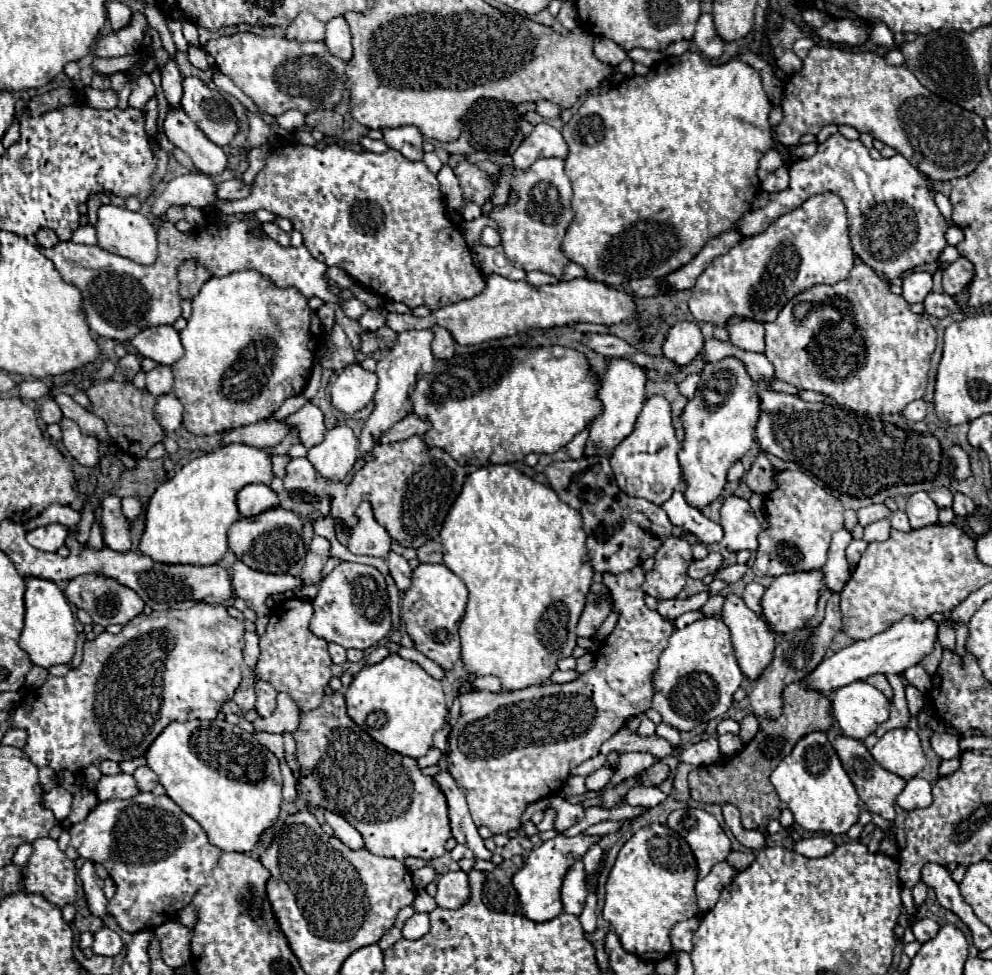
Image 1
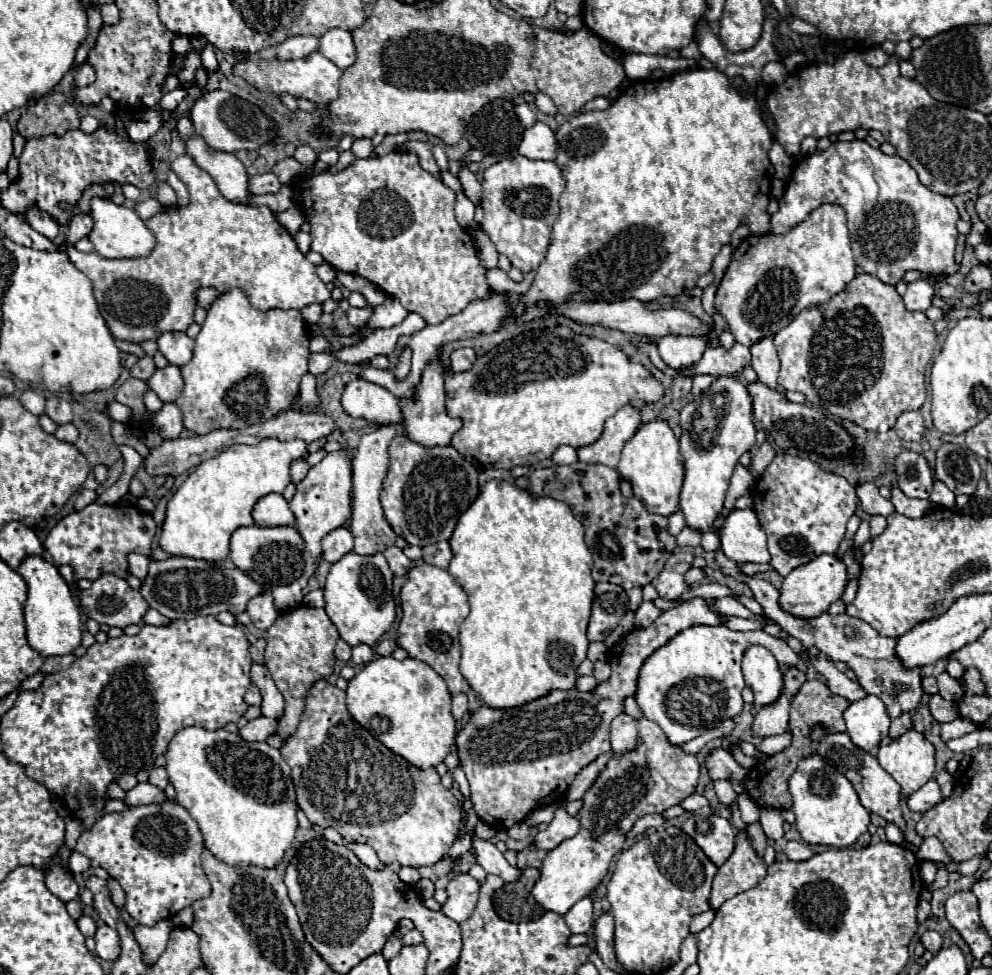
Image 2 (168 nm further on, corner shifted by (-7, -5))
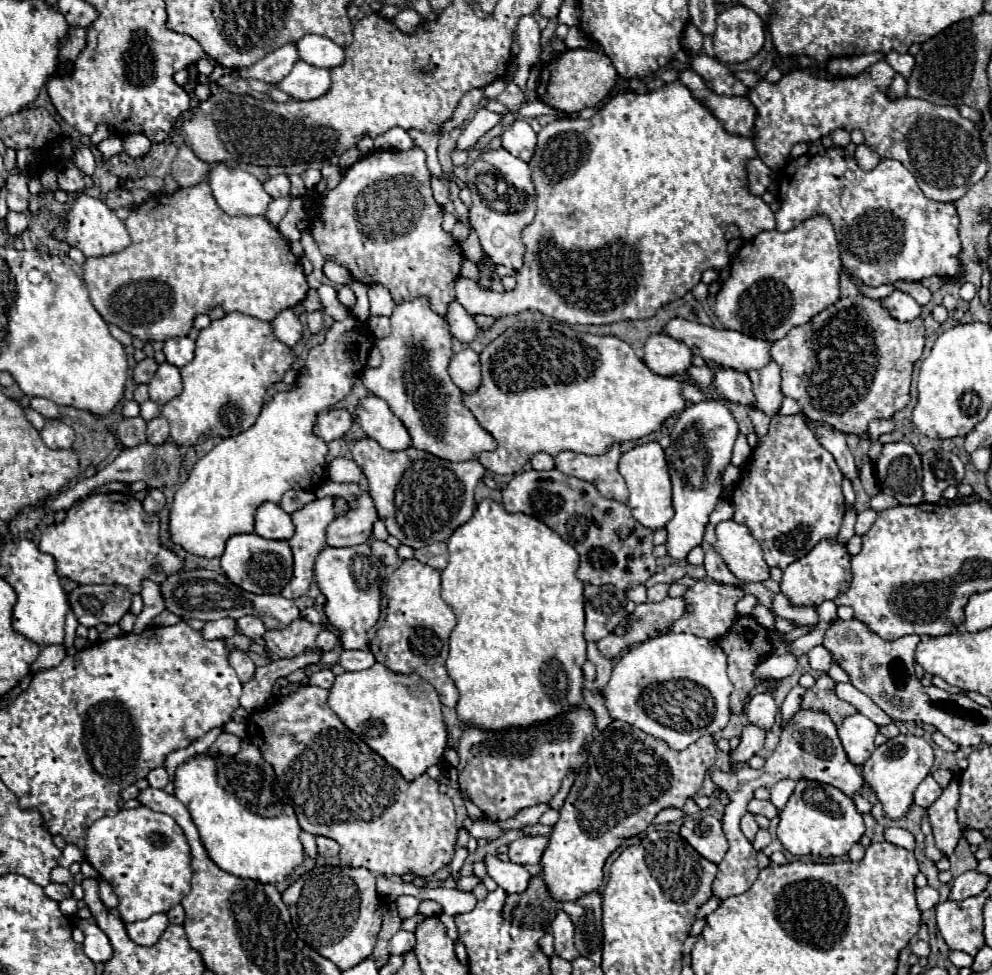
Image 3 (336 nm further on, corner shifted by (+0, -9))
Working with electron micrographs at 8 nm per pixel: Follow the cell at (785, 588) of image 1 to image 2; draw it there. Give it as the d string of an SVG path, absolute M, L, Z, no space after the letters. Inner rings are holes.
M821 554L819 558L813 558L811 562L797 566L795 570L791 570L781 586L781 606L783 610L787 610L793 616L799 618L815 618L823 612L827 612L827 608L841 598L845 586L847 586L849 578L847 578L847 566L845 562L837 556L837 554Z

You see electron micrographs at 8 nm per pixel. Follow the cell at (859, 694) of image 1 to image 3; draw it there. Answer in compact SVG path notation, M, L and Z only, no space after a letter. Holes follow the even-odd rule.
M860 712L844 718L842 726L838 728L838 736L848 754L848 760L856 766L862 766L870 758L876 734L878 726Z

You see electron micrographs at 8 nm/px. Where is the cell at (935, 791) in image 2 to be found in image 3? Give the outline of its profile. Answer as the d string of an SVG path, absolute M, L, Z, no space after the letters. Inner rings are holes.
M928 774L922 782L920 782L920 786L916 788L916 792L914 792L914 804L916 806L920 806L920 808L930 808L938 798L940 798L940 794L942 794L942 788L936 784L936 780Z

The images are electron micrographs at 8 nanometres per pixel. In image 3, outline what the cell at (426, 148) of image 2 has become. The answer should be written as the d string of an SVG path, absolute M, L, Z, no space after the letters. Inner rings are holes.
M432 176L432 178L430 178L430 186L432 186L432 192L434 192L436 202L438 202L440 206L444 206L444 204L448 202L448 186L446 186L446 182L442 182L440 178Z

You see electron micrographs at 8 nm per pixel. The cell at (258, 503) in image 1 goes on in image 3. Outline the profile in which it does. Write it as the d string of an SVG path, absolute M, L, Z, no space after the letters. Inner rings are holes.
M264 502L256 510L256 534L270 540L290 540L294 534L294 524L290 520L290 514L286 514L280 504Z

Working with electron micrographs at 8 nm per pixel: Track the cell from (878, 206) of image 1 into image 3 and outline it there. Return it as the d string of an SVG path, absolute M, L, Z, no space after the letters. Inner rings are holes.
M832 146L826 154L804 154L790 160L784 168L784 174L778 180L778 198L780 208L776 212L776 230L788 232L816 214L826 214L836 228L844 268L866 286L882 286L896 280L918 282L934 274L952 278L960 270L960 220L956 208L952 204L926 198L918 188L916 178L898 160L882 160L874 170L866 172L858 166L854 156L844 156L842 146Z

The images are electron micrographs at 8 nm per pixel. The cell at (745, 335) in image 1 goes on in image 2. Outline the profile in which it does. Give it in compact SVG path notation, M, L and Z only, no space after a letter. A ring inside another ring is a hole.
M763 338L751 344L751 368L757 372L759 382L769 386L771 390L777 388L777 374L779 374L779 356L773 346L773 338Z

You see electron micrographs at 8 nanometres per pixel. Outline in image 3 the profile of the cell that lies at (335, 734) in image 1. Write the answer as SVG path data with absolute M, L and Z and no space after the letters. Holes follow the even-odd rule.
M302 686L298 692L276 698L274 706L256 710L248 720L248 738L274 766L280 784L294 802L300 828L314 836L328 836L340 844L340 860L352 868L368 868L372 874L432 876L448 864L456 852L456 814L452 800L440 794L438 782L428 774L408 782L380 754L370 750L344 722L330 710L328 690Z

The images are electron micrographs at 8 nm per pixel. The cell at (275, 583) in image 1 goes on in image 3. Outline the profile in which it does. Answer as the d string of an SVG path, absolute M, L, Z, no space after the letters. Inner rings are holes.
M244 616L238 620L238 626L242 630L244 636L248 636L250 640L256 640L256 638L262 638L262 634L266 632L262 620L258 616Z

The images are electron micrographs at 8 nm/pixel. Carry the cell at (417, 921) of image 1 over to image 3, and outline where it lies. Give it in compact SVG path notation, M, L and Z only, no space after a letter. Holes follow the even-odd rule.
M398 930L392 936L392 940L388 942L388 950L390 950L390 954L406 954L406 952L410 952L414 948L414 944L416 944L416 938L414 938L412 932Z

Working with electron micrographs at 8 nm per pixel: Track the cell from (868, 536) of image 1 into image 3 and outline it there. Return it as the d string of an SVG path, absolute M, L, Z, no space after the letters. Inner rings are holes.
M864 510L864 512L860 512L860 514L858 514L858 520L856 520L856 534L858 534L858 536L864 536L864 534L872 528L876 516L878 516L878 514L876 514L874 510Z

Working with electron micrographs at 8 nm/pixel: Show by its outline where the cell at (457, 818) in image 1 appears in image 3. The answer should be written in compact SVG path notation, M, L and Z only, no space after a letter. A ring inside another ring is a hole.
M494 854L484 856L484 864L488 870L488 876L508 894L510 892L524 892L530 880L530 874L526 872L524 866L514 864L514 862L502 862Z

